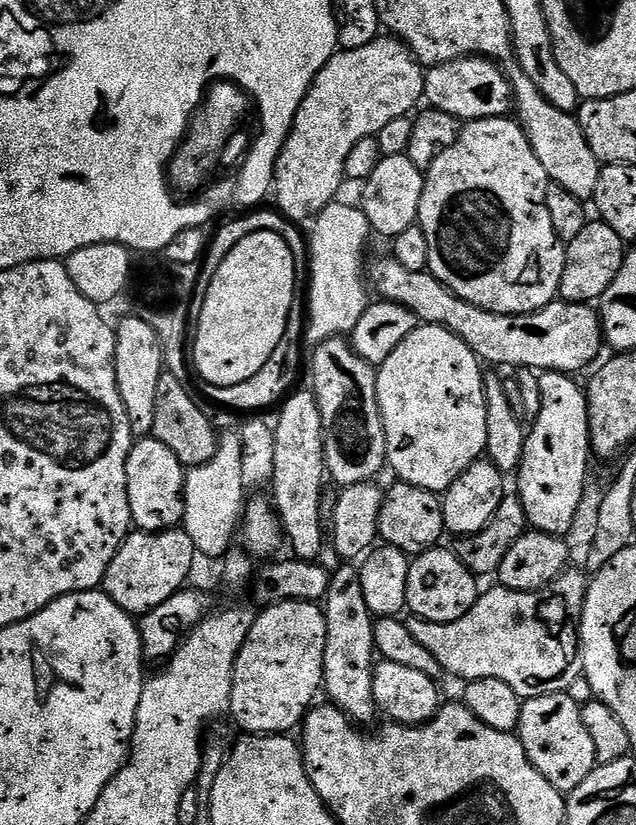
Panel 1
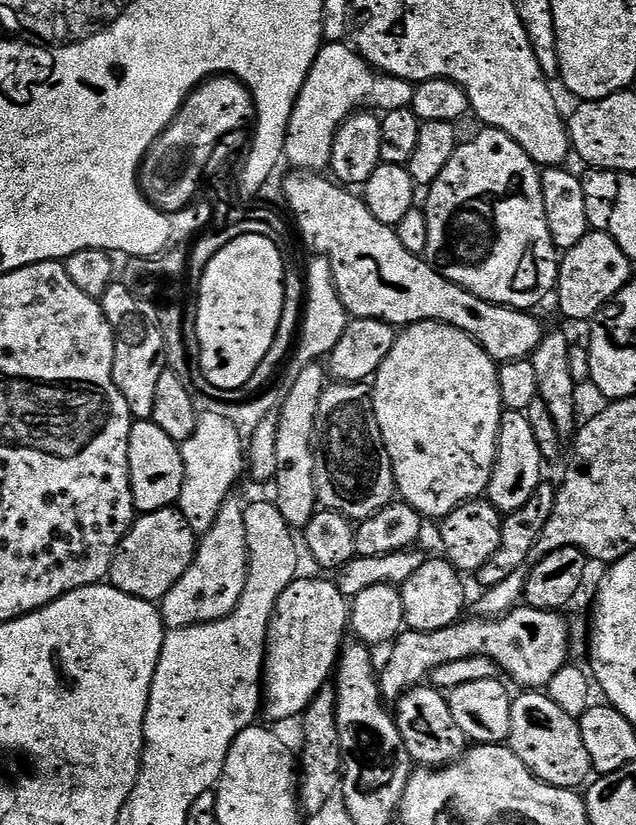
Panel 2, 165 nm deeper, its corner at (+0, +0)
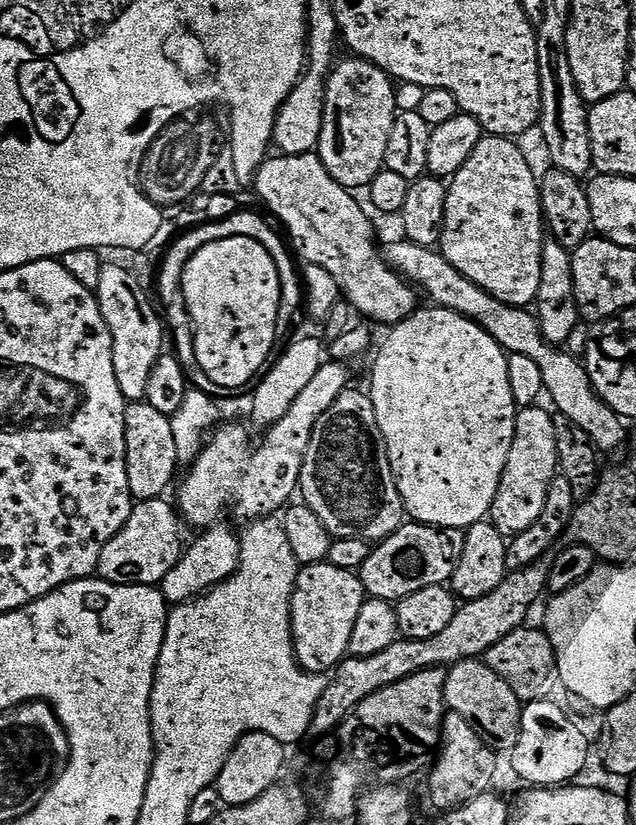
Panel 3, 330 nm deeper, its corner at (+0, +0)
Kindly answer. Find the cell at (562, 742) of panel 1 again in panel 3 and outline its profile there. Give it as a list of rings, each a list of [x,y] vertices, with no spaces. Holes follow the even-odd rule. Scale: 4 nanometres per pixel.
[[[551,699],[533,700],[523,705],[520,733],[510,753],[512,768],[528,786],[564,786],[588,764],[588,740],[584,732]]]

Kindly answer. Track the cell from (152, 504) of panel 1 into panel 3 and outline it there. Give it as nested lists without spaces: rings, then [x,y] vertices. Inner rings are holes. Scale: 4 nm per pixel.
[[[146,402],[129,403],[126,410],[126,470],[130,478],[133,501],[159,500],[177,479],[176,468],[181,467],[178,446],[174,446],[172,422],[166,414],[158,414]]]

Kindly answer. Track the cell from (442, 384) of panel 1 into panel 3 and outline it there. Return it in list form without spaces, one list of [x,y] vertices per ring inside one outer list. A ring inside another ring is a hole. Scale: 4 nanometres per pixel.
[[[439,306],[421,307],[407,316],[401,324],[395,325],[392,332],[384,340],[376,361],[372,364],[372,390],[370,397],[374,406],[374,414],[378,418],[378,426],[384,435],[388,447],[388,457],[392,463],[392,473],[396,476],[396,485],[400,496],[404,499],[404,511],[415,523],[432,524],[435,528],[459,528],[466,530],[471,524],[479,524],[491,513],[492,503],[498,494],[498,486],[502,482],[502,474],[506,470],[506,458],[510,458],[510,446],[514,442],[516,429],[516,413],[514,394],[510,392],[510,370],[508,369],[509,353],[482,326],[478,326],[470,318],[458,314],[449,308]]]

